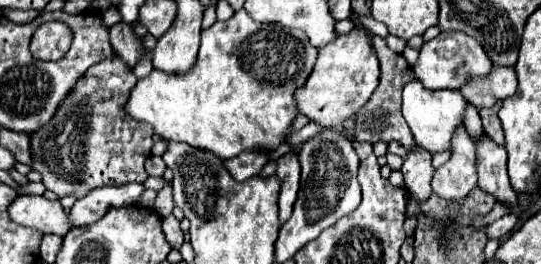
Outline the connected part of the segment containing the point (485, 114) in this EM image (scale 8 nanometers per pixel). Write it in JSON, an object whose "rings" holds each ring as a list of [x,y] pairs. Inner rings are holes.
{"rings":[[[500,101],[490,109],[480,109],[478,113],[482,117],[486,137],[490,137],[498,145],[504,145],[504,133],[502,133],[502,125],[500,125],[500,119],[498,119],[498,109],[500,109]]]}

